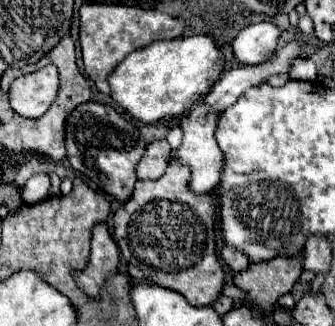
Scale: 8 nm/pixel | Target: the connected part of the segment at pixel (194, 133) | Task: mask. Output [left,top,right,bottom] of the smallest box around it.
[169,103,225,193]

